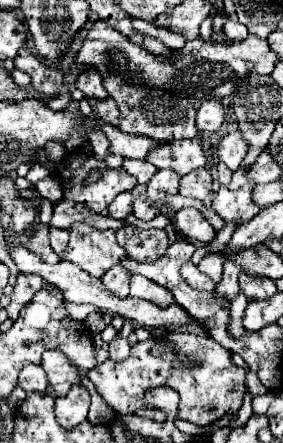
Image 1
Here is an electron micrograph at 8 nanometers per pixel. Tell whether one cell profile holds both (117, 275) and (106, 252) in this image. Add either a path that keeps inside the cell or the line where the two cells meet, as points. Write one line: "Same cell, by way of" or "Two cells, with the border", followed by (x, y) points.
Two cells, with the border (102, 279), (104, 277), (104, 274), (106, 274), (106, 272), (108, 272), (108, 270), (110, 270), (112, 266), (121, 263)

